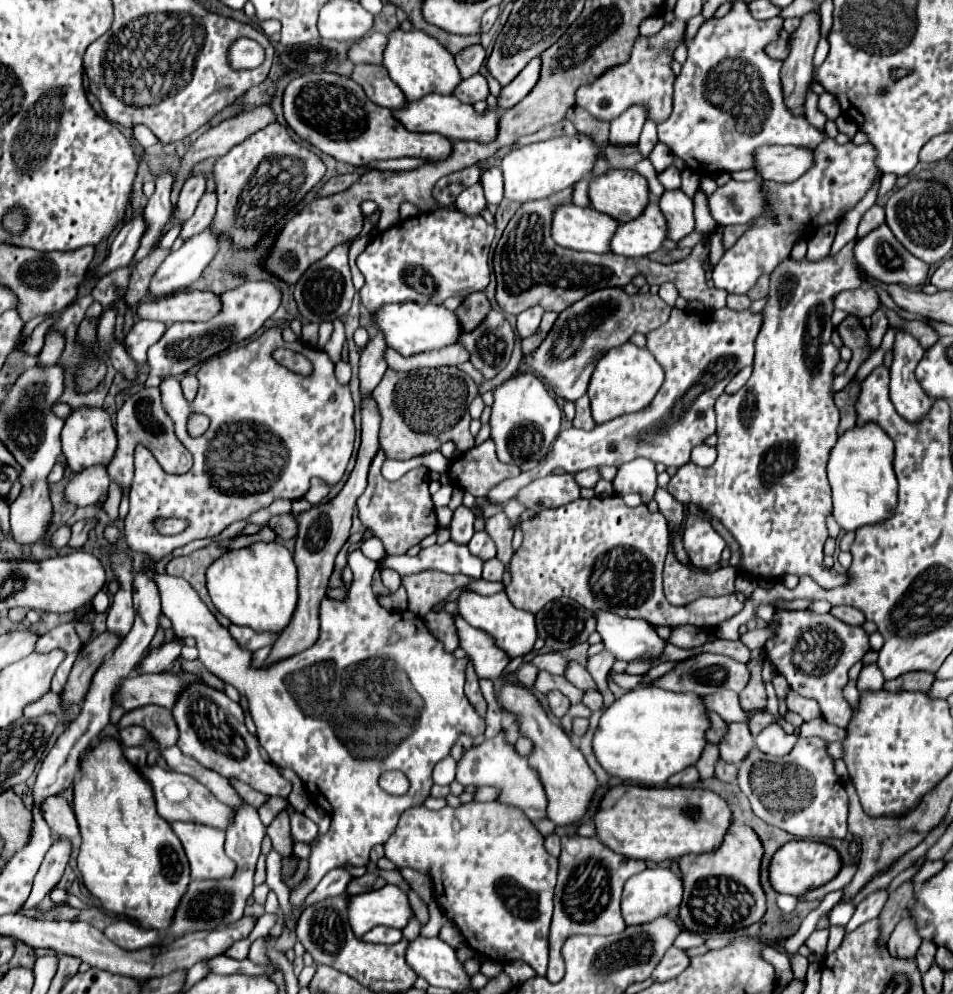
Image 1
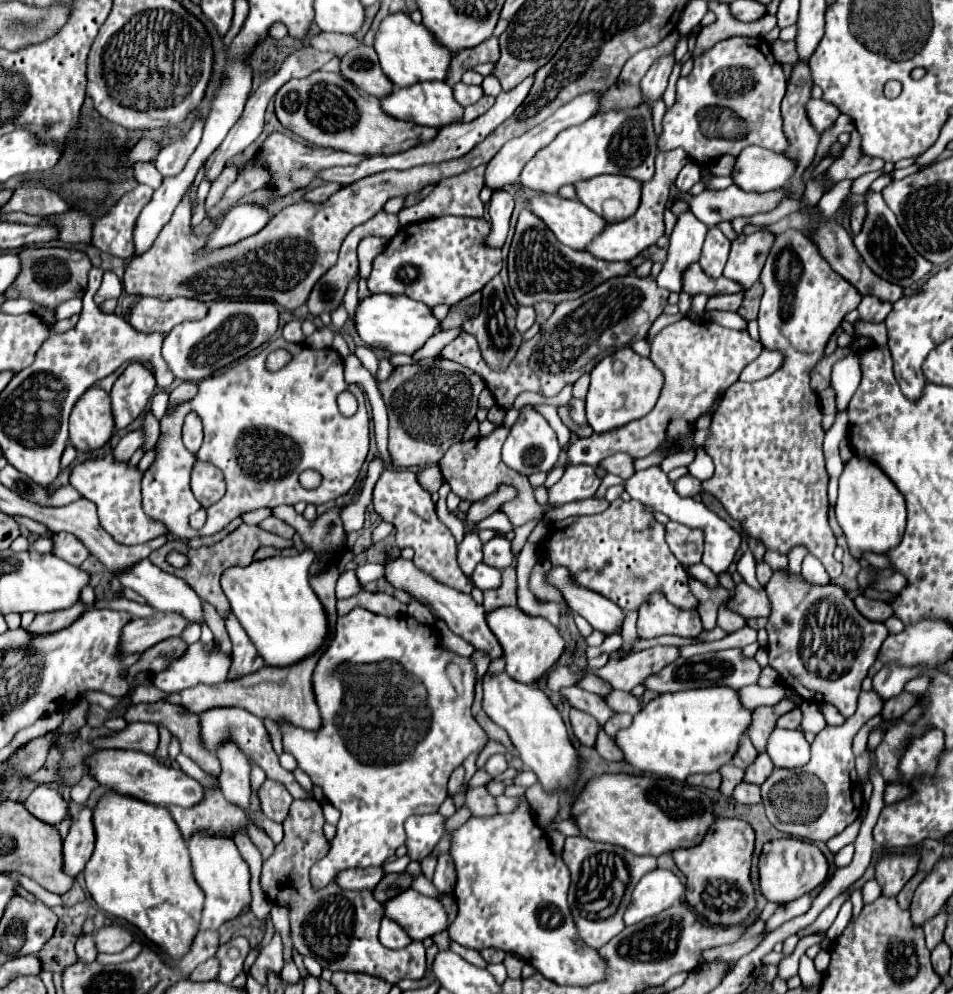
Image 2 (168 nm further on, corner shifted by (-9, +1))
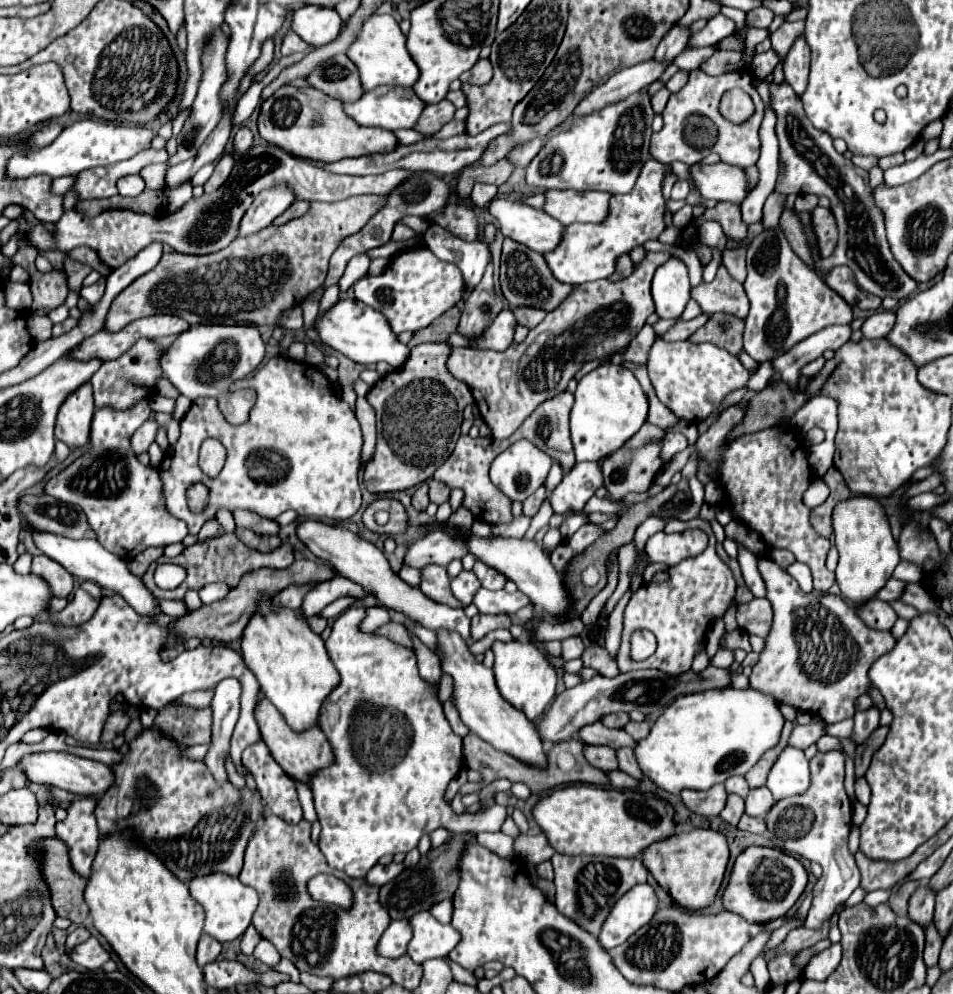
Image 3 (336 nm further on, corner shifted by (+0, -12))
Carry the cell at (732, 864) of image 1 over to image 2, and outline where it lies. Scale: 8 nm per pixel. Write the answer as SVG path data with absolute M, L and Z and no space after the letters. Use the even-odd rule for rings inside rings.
M716 818L698 846L680 848L672 858L686 876L686 900L710 924L740 924L754 912L756 888L750 880L754 834L744 820Z

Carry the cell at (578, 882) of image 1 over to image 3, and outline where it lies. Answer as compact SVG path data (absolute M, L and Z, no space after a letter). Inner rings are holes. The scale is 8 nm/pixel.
M555 853L551 857L555 867L555 903L559 913L575 921L587 933L599 937L599 931L611 911L611 905L619 901L631 887L647 881L647 867L639 857L635 859L619 859L619 857L571 857Z

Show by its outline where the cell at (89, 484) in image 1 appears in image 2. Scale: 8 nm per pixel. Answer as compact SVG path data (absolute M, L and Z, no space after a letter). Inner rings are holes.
M138 428L138 430L132 430L128 432L126 436L122 436L122 440L118 442L118 446L114 448L114 454L116 458L120 460L130 460L130 456L144 444L144 430Z

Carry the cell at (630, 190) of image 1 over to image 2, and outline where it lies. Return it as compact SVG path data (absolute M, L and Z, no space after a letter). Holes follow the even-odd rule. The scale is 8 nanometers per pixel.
M596 176L572 184L576 200L606 222L622 222L640 206L640 182L628 176Z

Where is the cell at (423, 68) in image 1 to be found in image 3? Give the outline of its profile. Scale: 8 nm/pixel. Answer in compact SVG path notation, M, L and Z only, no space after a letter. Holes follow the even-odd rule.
M371 15L363 23L363 31L357 35L355 43L349 47L347 57L359 67L361 73L361 83L365 91L371 91L381 85L389 87L413 87L419 79L419 67L411 59L407 47L405 47L407 37L401 33L399 23L395 21L393 15Z

